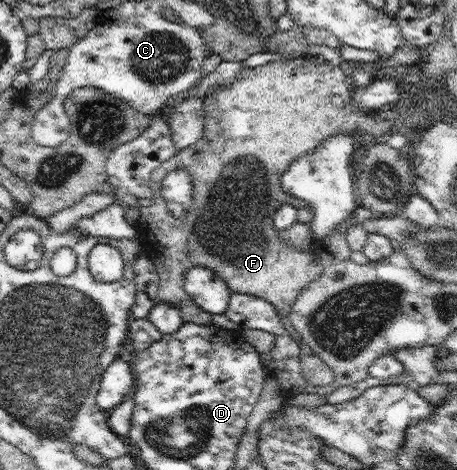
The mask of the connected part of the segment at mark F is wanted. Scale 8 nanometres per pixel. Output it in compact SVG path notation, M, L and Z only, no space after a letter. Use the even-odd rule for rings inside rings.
M309 58L272 60L260 68L243 67L225 90L215 91L215 94L203 99L203 137L191 147L177 152L177 155L160 164L151 173L150 187L154 194L154 204L138 209L140 218L136 227L139 237L159 275L157 301L176 306L181 311L184 323L211 325L211 314L199 306L192 305L191 298L184 289L185 275L189 268L199 265L210 268L226 281L231 291L255 295L265 299L267 303L272 303L287 333L301 344L303 352L300 357L300 369L305 378L315 386L331 384L335 377L333 369L304 342L292 325L289 313L299 293L310 282L316 281L324 268L320 263L317 248L294 249L279 238L279 230L274 227L274 215L282 205L301 205L299 199L283 192L280 181L295 159L313 154L331 136L366 132L386 142L398 131L395 128L395 119L377 120L361 111L353 101L353 94L355 88L351 74L330 64L313 64ZM178 168L188 170L192 176L192 201L195 205L190 215L181 220L171 216L166 199L160 191L165 175Z

